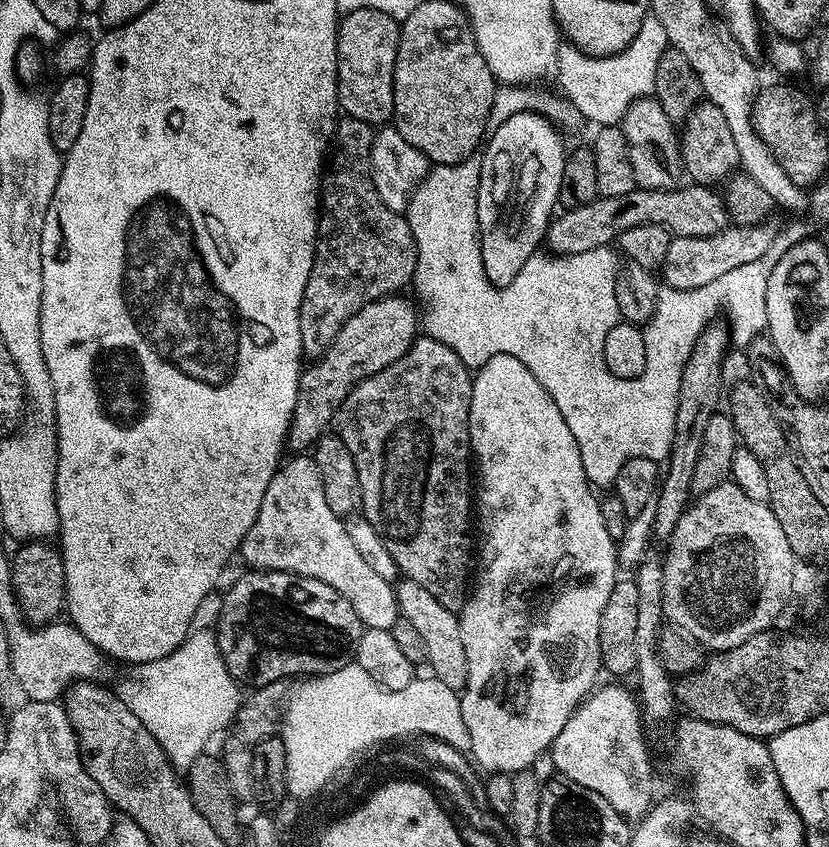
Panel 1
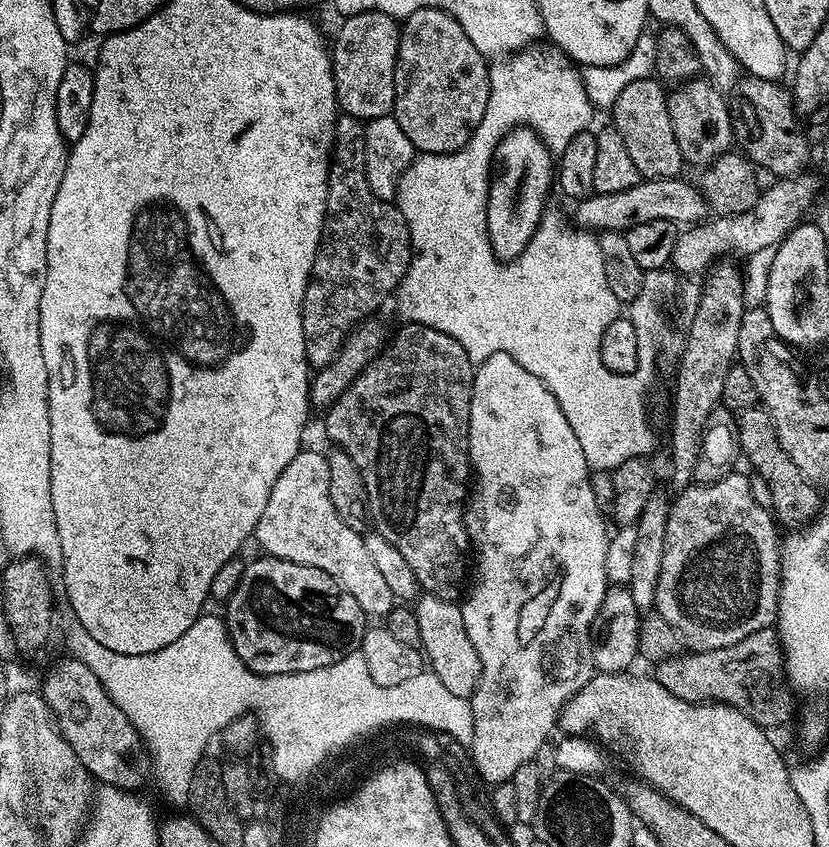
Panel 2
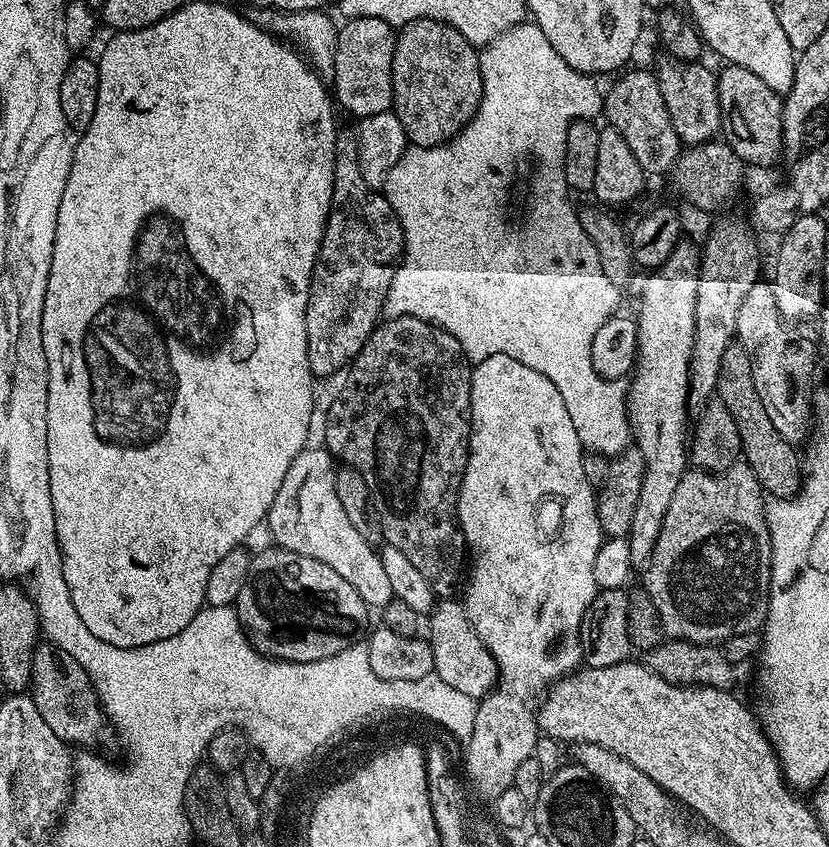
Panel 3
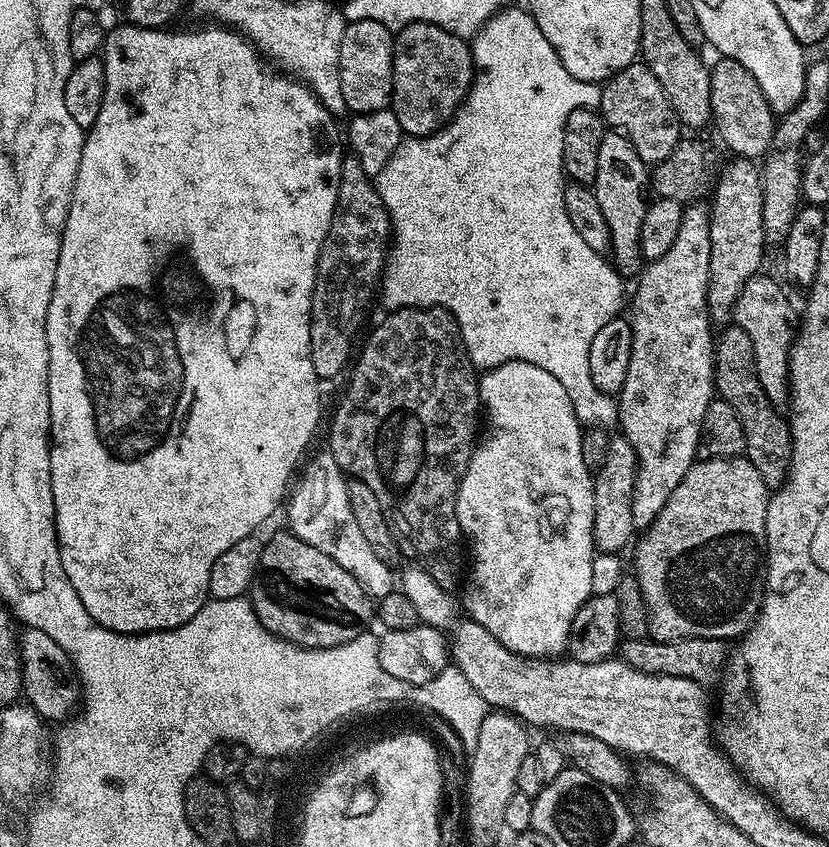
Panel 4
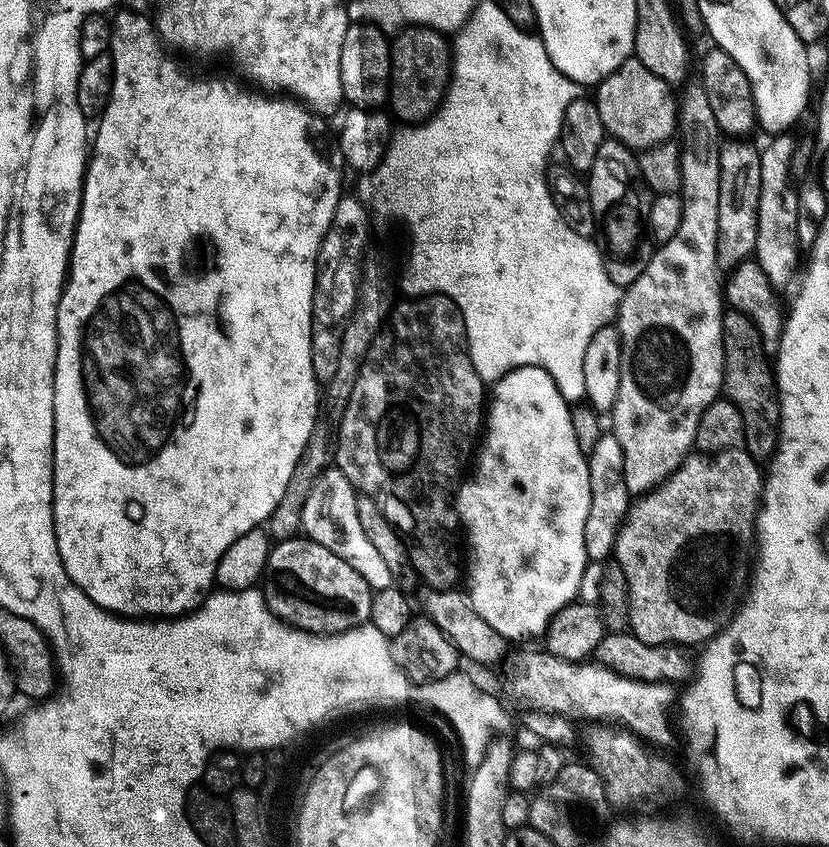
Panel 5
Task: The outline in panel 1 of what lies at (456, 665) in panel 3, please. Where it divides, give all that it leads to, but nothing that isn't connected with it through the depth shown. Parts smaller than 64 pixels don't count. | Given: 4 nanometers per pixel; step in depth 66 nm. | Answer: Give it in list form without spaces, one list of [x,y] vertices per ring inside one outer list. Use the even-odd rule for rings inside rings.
[[[401,579],[395,589],[399,615],[414,622],[414,627],[422,638],[422,646],[426,646],[426,664],[427,667],[432,667],[431,675],[446,686],[463,689],[468,683],[468,660],[464,657],[459,615],[453,609],[442,606],[442,602],[438,602],[430,590],[422,590],[422,586],[412,580]]]

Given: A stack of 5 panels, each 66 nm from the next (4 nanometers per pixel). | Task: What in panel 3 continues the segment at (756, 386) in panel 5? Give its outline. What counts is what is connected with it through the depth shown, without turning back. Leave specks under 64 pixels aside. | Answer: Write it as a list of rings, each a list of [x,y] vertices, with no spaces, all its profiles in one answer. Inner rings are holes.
[[[733,342],[722,354],[720,373],[716,383],[715,395],[730,410],[734,418],[734,426],[738,426],[738,438],[743,459],[749,468],[754,470],[761,489],[769,497],[786,500],[800,491],[802,483],[802,464],[796,457],[797,449],[778,430],[774,430],[774,422],[766,415],[766,410],[758,398],[758,390],[754,390],[754,374],[752,363],[746,350],[739,342]]]

